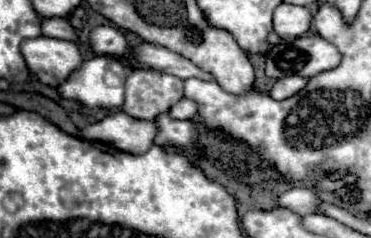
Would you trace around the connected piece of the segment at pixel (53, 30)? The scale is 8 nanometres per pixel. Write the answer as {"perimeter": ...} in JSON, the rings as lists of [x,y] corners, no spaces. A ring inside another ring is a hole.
{"perimeter":[[[42,19],[42,33],[46,37],[80,43],[80,37],[76,35],[76,31],[72,29],[68,19]]]}

